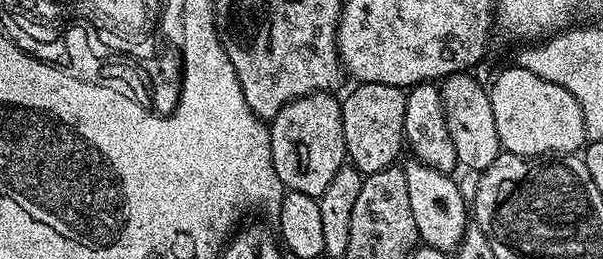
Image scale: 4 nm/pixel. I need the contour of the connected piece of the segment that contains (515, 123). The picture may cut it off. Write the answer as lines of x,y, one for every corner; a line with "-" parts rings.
509,67
488,87
495,132
499,132
502,151
524,158
577,154
586,145
583,110
571,92
543,80
527,68

